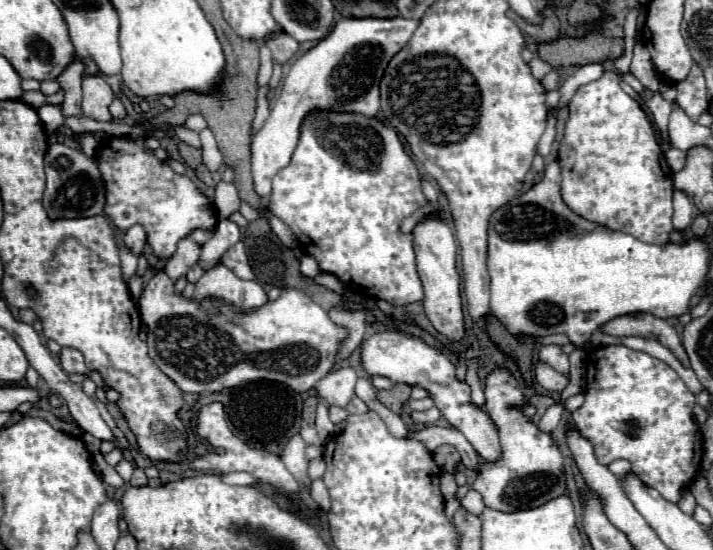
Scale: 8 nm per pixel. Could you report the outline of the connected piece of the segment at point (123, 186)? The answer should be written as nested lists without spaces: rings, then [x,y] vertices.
[[[103,137],[95,155],[103,181],[107,183],[105,215],[111,223],[127,231],[131,225],[141,225],[147,233],[147,243],[155,257],[171,259],[177,243],[195,229],[213,229],[219,221],[213,201],[187,175],[175,173],[167,161],[153,157],[145,147],[145,137]]]

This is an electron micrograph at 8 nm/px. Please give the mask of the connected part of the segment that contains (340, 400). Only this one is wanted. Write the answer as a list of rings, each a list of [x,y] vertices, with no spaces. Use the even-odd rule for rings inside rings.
[[[337,367],[325,379],[321,379],[315,389],[319,397],[323,397],[329,405],[343,409],[355,395],[355,383],[357,373],[351,367]]]

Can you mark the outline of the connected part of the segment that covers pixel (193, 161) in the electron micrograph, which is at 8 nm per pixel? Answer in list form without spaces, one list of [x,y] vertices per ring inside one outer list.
[[[179,145],[179,153],[191,169],[195,169],[201,163],[201,149],[195,149],[189,145]]]

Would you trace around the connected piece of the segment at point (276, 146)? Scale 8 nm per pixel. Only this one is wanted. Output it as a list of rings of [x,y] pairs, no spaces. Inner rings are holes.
[[[339,19],[333,31],[313,49],[301,55],[283,81],[281,93],[271,105],[265,125],[253,135],[251,171],[255,191],[267,199],[271,181],[279,169],[287,167],[299,141],[303,119],[311,111],[347,111],[375,117],[379,111],[379,83],[387,63],[407,45],[419,21],[415,19]]]

